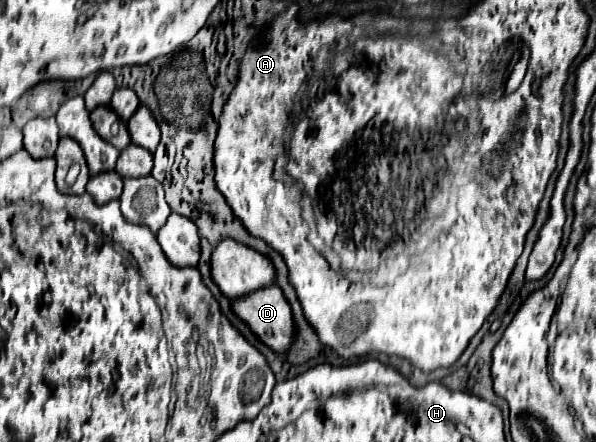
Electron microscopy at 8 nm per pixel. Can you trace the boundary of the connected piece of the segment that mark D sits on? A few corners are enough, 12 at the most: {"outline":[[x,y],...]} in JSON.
{"outline":[[279,287],[231,299],[233,313],[275,353],[293,341]]}

